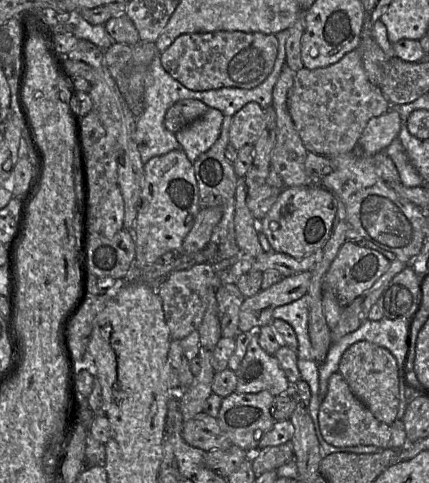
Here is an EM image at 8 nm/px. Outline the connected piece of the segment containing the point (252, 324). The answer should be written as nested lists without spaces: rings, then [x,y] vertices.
[[[311,271],[286,276],[268,289],[245,298],[239,311],[239,330],[255,332],[271,324],[273,310],[304,296],[308,292],[310,279]]]

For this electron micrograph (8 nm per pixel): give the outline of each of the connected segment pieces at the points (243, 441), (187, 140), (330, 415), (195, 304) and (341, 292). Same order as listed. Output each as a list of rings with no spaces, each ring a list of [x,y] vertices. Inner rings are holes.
[[[266,390],[248,394],[235,391],[222,399],[217,419],[233,445],[252,455],[259,449],[262,435],[276,422],[270,413],[273,399]]]
[[[209,107],[204,115],[175,133],[177,141],[191,162],[208,151],[217,141],[223,118],[220,110]]]
[[[333,373],[328,381],[327,395],[323,399],[318,415],[320,430],[327,443],[335,447],[373,445],[388,448],[391,425],[379,421],[369,409],[352,393],[341,373]]]
[[[210,263],[193,265],[190,269],[177,271],[169,276],[169,278],[157,289],[157,293],[162,300],[163,311],[166,324],[173,340],[181,340],[189,334],[196,331],[201,324],[203,314],[207,306],[207,290],[211,284],[217,288],[222,284],[219,277],[214,271]]]
[[[346,240],[324,277],[324,289],[332,290],[339,302],[347,306],[370,289],[390,263],[379,251]]]

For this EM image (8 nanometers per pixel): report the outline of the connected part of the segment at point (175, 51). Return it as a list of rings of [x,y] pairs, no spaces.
[[[216,31],[180,35],[160,54],[160,60],[171,77],[193,91],[223,87],[252,89],[269,76],[277,52],[278,40],[273,34]]]

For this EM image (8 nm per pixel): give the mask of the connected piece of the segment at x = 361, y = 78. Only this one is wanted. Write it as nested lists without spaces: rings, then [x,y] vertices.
[[[358,48],[330,66],[313,70],[301,68],[295,74],[289,99],[289,112],[303,145],[308,152],[321,156],[355,151],[368,121],[389,108],[381,88],[368,80]]]

